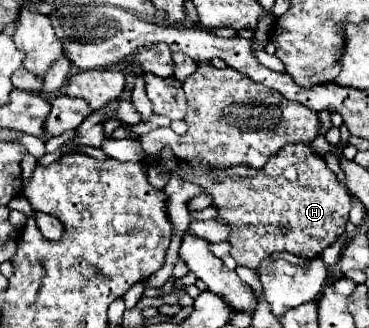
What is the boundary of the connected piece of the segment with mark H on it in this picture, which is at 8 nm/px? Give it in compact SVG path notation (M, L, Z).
M306 143L284 145L262 169L236 165L236 169L208 169L206 175L194 175L190 161L178 161L172 175L180 173L180 165L186 165L182 177L200 185L218 209L216 217L230 225L228 243L238 265L256 269L262 259L280 251L314 257L344 233L352 207L348 191Z

